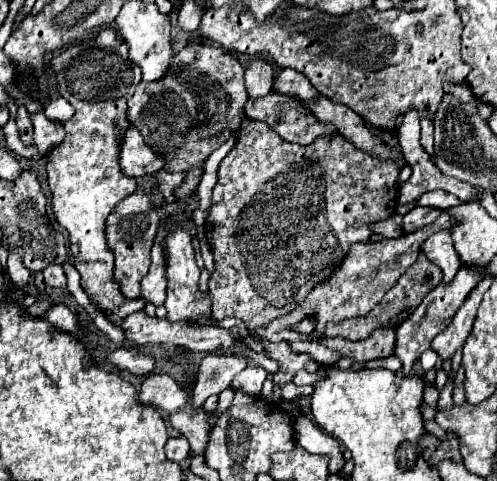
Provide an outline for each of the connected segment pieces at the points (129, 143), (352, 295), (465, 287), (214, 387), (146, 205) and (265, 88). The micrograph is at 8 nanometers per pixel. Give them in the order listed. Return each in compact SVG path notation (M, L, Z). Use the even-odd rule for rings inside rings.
M130 126L120 148L120 168L128 176L150 176L164 168L164 160L156 160L156 154L144 144L140 132Z
M446 210L440 214L440 218L436 222L432 222L430 226L424 226L416 232L410 232L408 236L400 236L394 240L378 240L378 242L360 242L360 244L352 244L344 262L336 268L336 272L332 272L322 284L318 284L308 296L306 300L300 304L300 308L296 308L294 312L280 316L276 320L272 320L268 326L260 326L256 328L256 332L250 332L252 338L256 340L270 340L270 342L294 342L294 340L308 340L308 336L302 336L298 332L294 332L290 326L300 322L304 316L314 314L318 320L316 332L312 338L322 338L324 334L324 324L326 322L340 322L340 320L348 320L354 316L366 316L374 306L378 306L384 298L384 294L398 282L398 278L416 262L418 252L420 252L420 244L432 236L434 232L440 230L450 230L456 224L456 218L452 214L448 214Z
M460 268L460 272L454 276L452 284L438 284L424 300L422 304L416 308L416 312L412 316L408 316L408 320L404 320L404 324L400 324L396 328L396 346L394 346L394 356L398 356L402 360L402 370L406 376L412 374L412 366L416 360L420 360L422 352L426 352L434 340L436 334L440 334L444 328L448 328L448 324L452 322L456 310L460 308L460 304L464 304L468 292L474 288L474 284L480 280L480 272L472 272L472 268Z
M208 354L198 368L196 384L192 390L192 400L196 408L204 404L204 400L212 394L220 394L232 382L232 378L248 366L248 358L242 354Z
M134 192L124 200L120 200L112 210L112 214L108 216L106 238L108 238L110 250L116 256L114 276L120 282L124 296L128 298L140 298L140 292L142 292L140 280L148 274L148 268L150 268L150 248L154 244L158 224L160 224L160 218L158 218L156 206L152 204L150 196L144 192Z
M254 58L246 68L246 88L250 98L266 96L272 90L272 82L274 82L272 64L264 58Z

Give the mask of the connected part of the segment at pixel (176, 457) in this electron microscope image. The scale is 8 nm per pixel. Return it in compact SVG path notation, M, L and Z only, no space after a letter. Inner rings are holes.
M184 436L170 438L168 444L166 444L166 456L168 456L168 460L184 462L188 458L188 452L190 452L190 444L188 444L188 440Z

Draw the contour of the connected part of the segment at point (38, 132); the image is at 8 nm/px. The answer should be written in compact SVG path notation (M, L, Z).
M42 112L32 114L32 122L34 122L34 144L42 154L50 152L56 144L64 140L64 128L60 122L48 120Z

